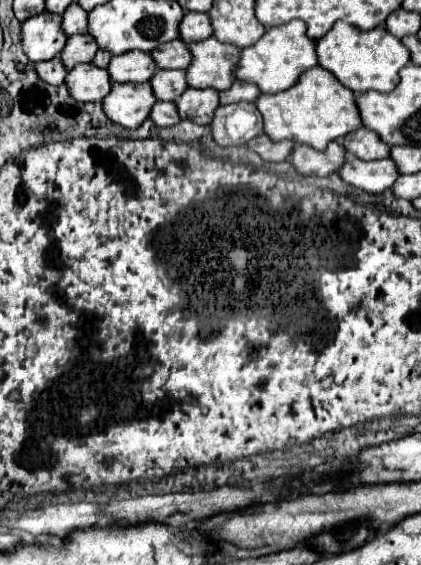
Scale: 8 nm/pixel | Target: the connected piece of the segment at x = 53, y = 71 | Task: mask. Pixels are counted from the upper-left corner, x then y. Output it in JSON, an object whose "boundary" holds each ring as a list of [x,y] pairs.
{"boundary":[[[53,58],[53,60],[47,60],[47,62],[37,62],[35,70],[37,70],[39,78],[47,84],[55,84],[55,86],[65,84],[67,70],[65,70],[65,66],[61,64],[59,58]]]}

